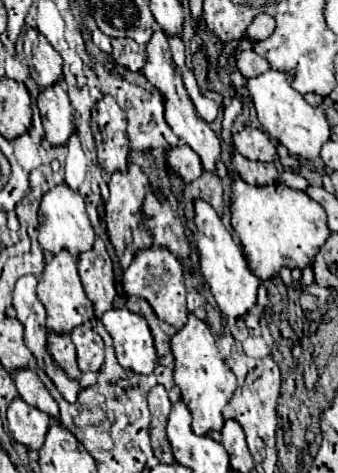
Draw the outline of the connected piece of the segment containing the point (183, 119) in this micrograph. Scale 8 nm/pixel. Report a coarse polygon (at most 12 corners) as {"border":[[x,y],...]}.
{"border":[[164,31],[142,73],[166,99],[172,131],[216,171],[220,139],[196,115]]}

